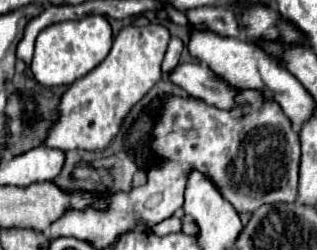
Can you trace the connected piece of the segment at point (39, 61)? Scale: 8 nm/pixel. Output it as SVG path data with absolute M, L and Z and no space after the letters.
M89 16L83 20L57 22L47 26L35 41L34 54L31 61L31 72L35 80L43 86L67 86L75 80L87 76L95 66L99 66L109 50L111 50L111 26L105 16Z

